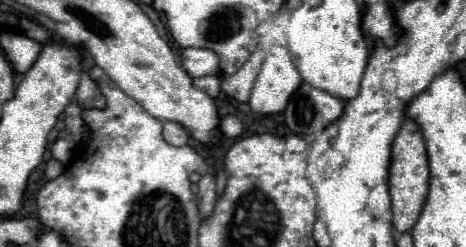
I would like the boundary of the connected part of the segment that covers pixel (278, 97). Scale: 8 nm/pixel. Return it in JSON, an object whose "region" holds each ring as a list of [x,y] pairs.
{"region":[[[272,46],[254,82],[248,104],[256,114],[280,114],[286,108],[290,94],[294,94],[300,84],[302,78],[290,52],[282,46]]]}

